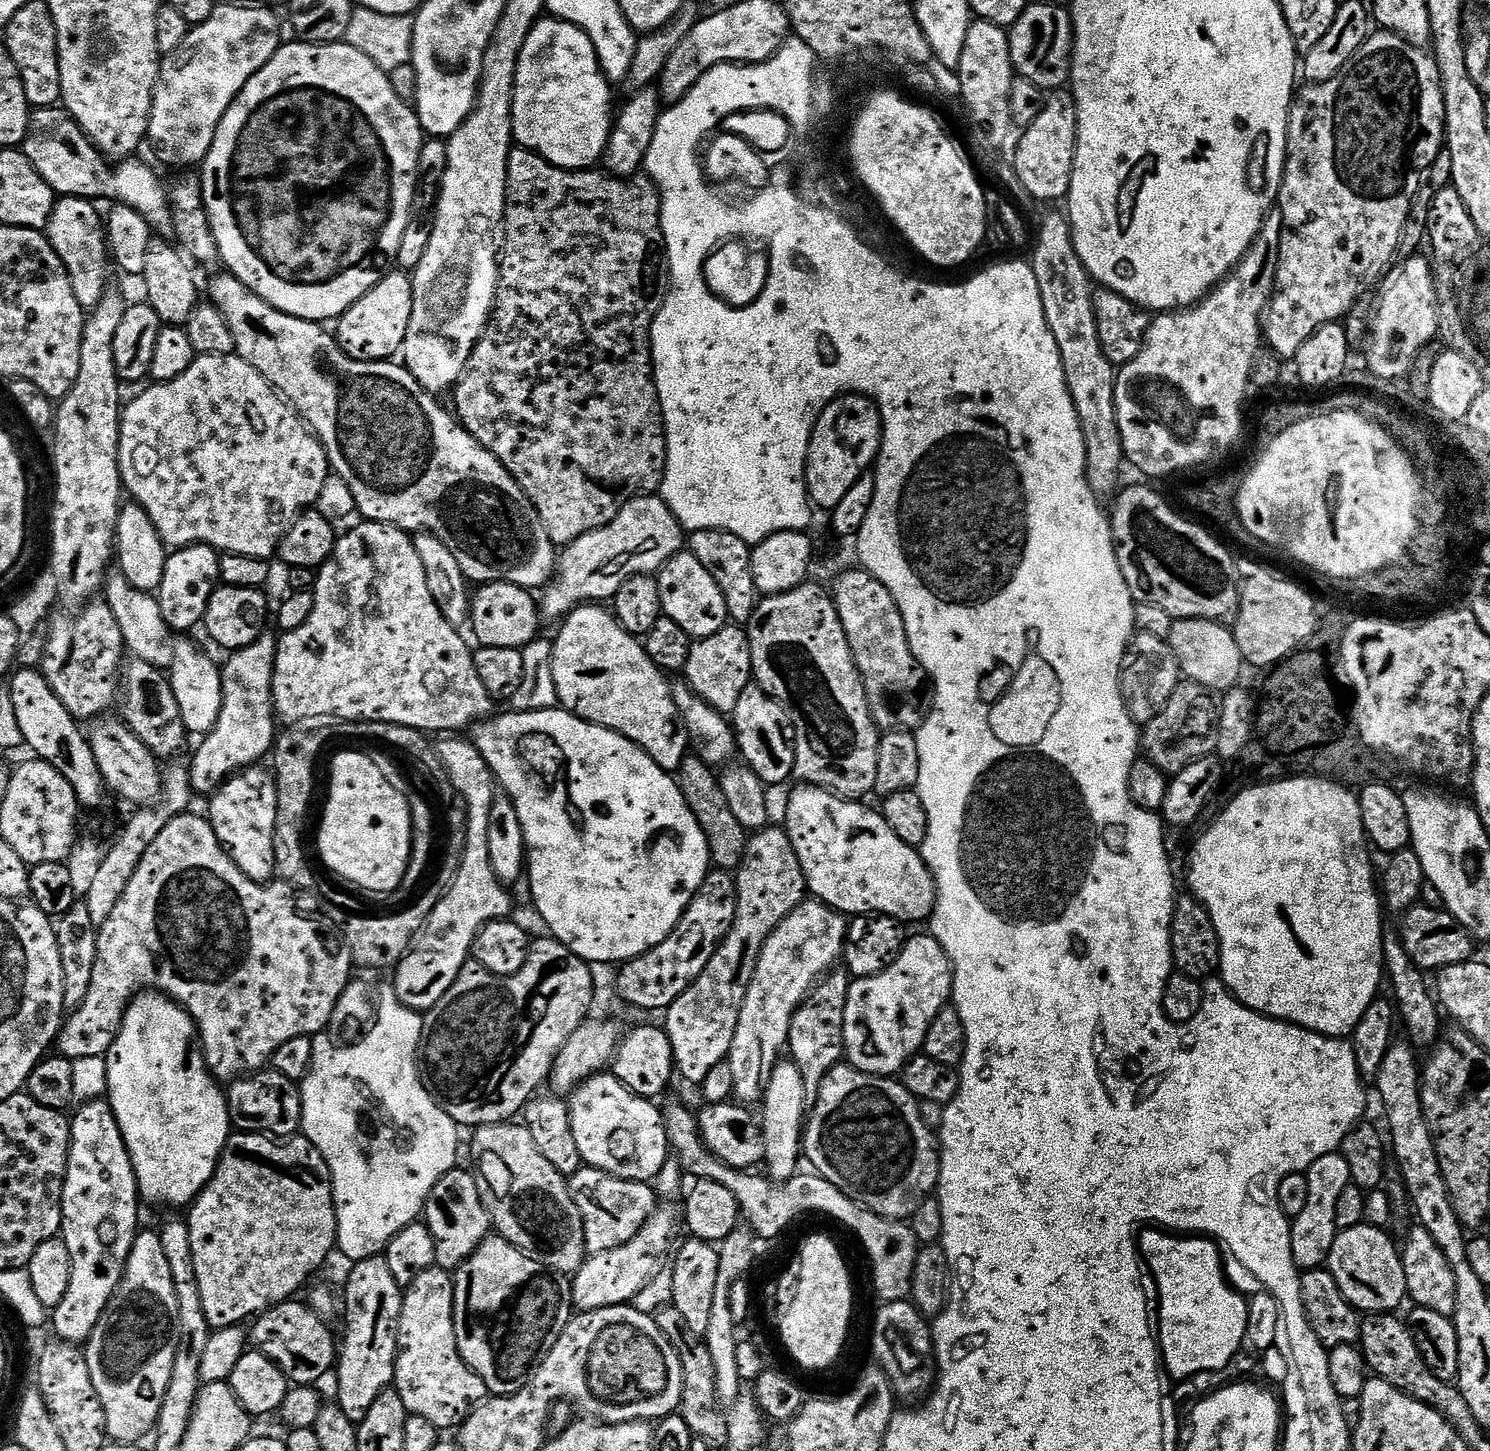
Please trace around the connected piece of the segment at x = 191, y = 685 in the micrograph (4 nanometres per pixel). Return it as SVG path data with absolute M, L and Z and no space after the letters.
M119 574L109 575L106 580L106 588L108 584L108 604L107 611L111 612L114 621L114 627L121 631L124 639L123 647L133 652L137 661L153 664L155 668L159 668L167 673L168 685L172 688L172 693L176 699L176 704L180 708L180 719L184 721L185 729L189 733L200 732L199 734L209 733L216 728L218 719L222 714L222 695L221 680L218 664L211 660L204 652L199 652L190 641L187 635L177 634L172 630L170 625L163 620L159 614L159 606L156 602L155 595L147 592L140 592L130 583L127 578Z

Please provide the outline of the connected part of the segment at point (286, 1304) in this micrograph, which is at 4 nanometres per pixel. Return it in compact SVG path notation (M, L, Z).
M292 1299L273 1304L251 1321L255 1351L263 1352L271 1358L285 1377L312 1372L323 1360L328 1366L335 1365L338 1359L338 1344L337 1341L332 1341L332 1332L324 1325L325 1317L307 1303L299 1304Z

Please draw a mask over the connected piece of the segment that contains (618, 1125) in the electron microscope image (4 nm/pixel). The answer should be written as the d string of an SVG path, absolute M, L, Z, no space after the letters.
M595 1074L589 1076L587 1079L585 1079L583 1082L578 1083L571 1089L572 1097L567 1097L566 1103L570 1109L568 1113L568 1118L570 1122L572 1123L572 1134L574 1136L574 1142L576 1143L576 1152L581 1158L581 1161L587 1167L590 1167L592 1169L596 1169L598 1171L607 1172L611 1176L617 1176L624 1180L638 1180L643 1181L645 1178L648 1178L648 1175L651 1174L651 1172L656 1172L659 1170L660 1167L664 1164L664 1159L669 1159L670 1156L670 1149L668 1146L668 1140L667 1137L664 1135L664 1125L662 1121L662 1114L661 1111L657 1108L655 1108L653 1101L651 1099L645 1098L643 1096L636 1096L634 1095L628 1087L626 1087L623 1082L616 1079L615 1076L611 1074L605 1074L605 1076L602 1076L604 1074Z

